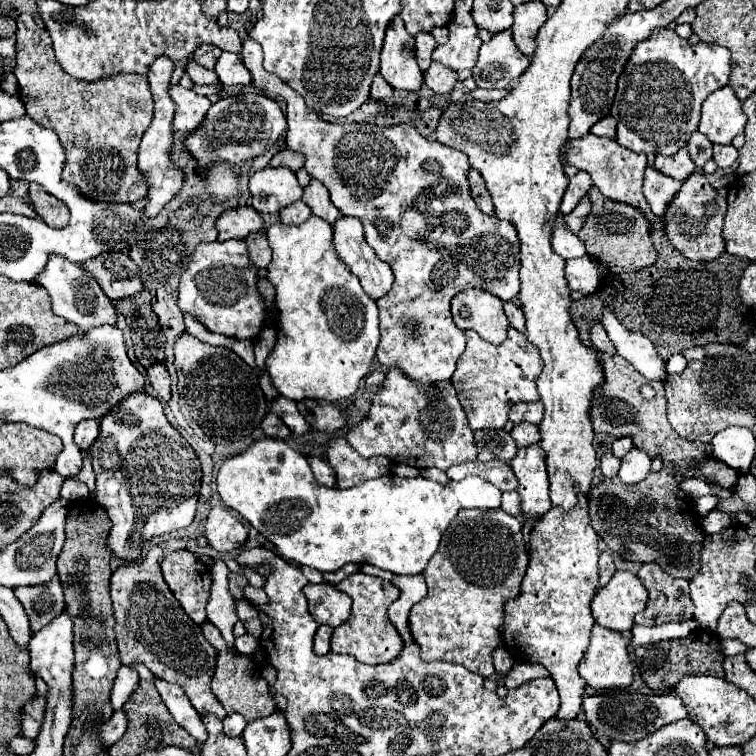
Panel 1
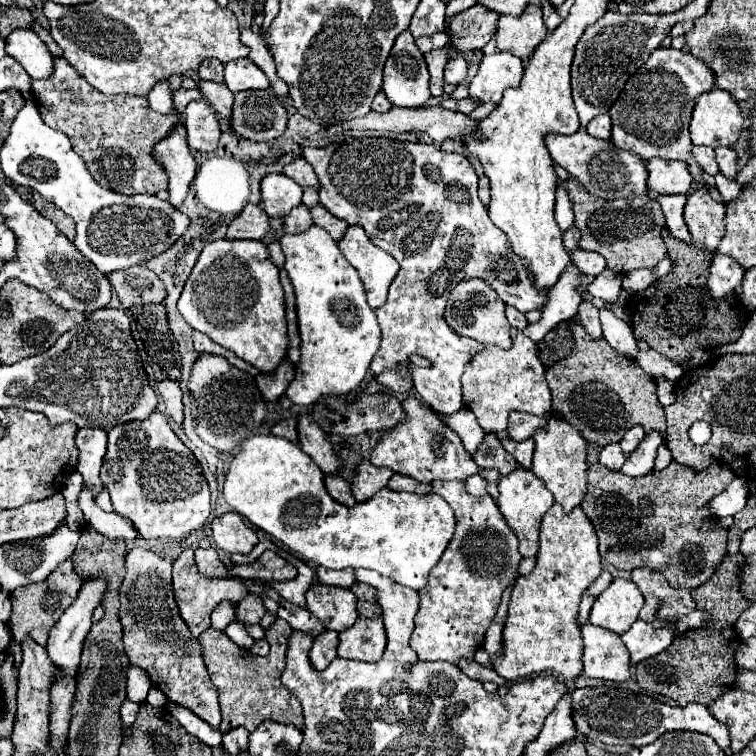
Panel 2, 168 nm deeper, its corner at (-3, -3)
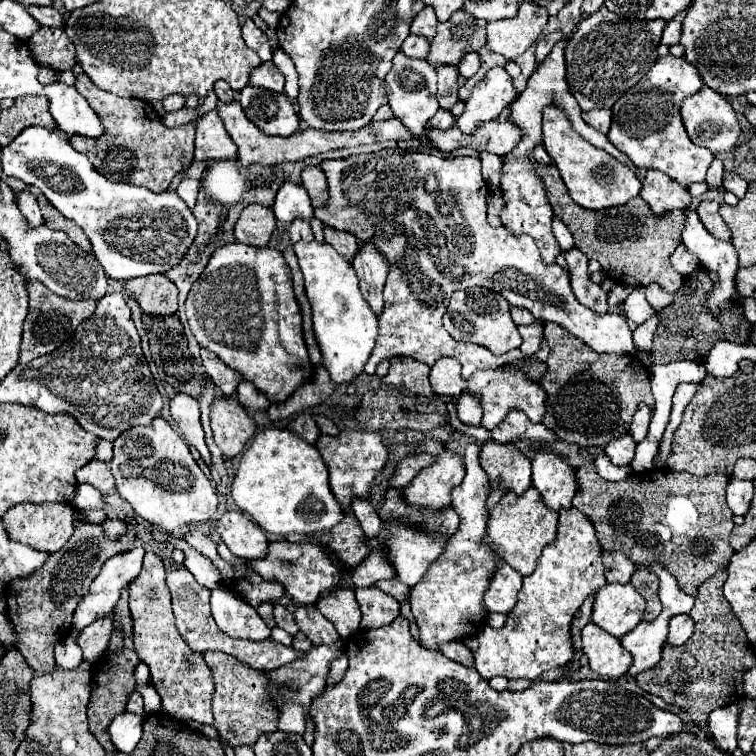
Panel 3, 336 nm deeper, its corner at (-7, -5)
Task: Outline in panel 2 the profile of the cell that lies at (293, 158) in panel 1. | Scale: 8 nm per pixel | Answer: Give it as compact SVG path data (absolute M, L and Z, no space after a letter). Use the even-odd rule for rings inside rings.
M302 156L298 160L286 164L284 166L284 174L294 178L302 188L306 188L306 186L318 186L318 178L316 178L312 166Z

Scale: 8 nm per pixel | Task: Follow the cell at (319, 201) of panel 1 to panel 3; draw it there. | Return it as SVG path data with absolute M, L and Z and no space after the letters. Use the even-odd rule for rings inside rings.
M324 230L324 236L326 236L326 244L330 244L348 262L352 262L360 250L360 242L352 234L346 234L340 230Z

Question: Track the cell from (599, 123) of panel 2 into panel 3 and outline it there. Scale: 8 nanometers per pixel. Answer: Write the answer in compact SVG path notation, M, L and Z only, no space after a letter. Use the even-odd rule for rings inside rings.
M590 110L590 112L582 112L582 120L596 128L598 132L606 134L610 130L610 122L612 122L612 112L610 110Z

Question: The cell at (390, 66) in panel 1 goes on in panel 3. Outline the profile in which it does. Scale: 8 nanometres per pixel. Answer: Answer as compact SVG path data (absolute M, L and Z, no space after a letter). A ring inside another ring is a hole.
M400 52L394 56L394 66L390 74L386 76L386 92L388 92L388 104L394 112L394 116L416 136L424 132L426 122L438 112L438 100L436 100L436 70L426 64L424 60L406 58Z

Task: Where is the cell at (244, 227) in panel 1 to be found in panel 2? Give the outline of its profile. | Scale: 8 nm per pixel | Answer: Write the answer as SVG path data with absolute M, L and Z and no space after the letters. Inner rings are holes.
M248 204L230 224L226 238L242 238L242 240L262 240L262 236L268 232L268 216L266 212L256 206Z

